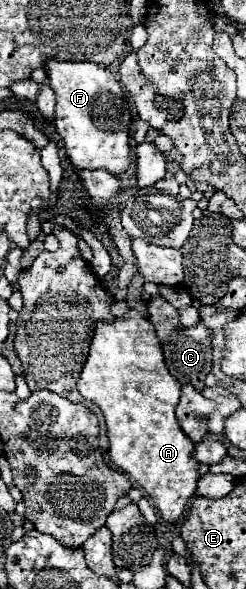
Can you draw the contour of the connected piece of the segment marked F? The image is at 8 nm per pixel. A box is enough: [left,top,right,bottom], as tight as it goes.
[46,58,132,174]

